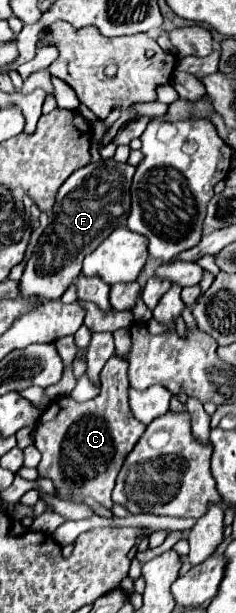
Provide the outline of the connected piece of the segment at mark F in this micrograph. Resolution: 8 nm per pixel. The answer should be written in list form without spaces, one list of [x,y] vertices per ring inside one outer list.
[[[104,159],[76,169],[62,183],[52,209],[52,221],[38,239],[38,245],[34,247],[20,279],[20,293],[24,297],[38,295],[46,301],[58,299],[80,275],[82,259],[94,251],[114,229],[126,227],[126,219],[130,215],[132,175],[134,167],[130,163]]]

